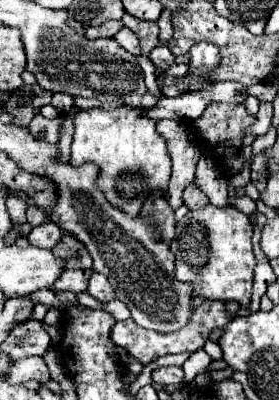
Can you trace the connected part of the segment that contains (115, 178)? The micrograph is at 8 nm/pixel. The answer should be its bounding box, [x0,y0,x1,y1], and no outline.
[69,105,171,217]

